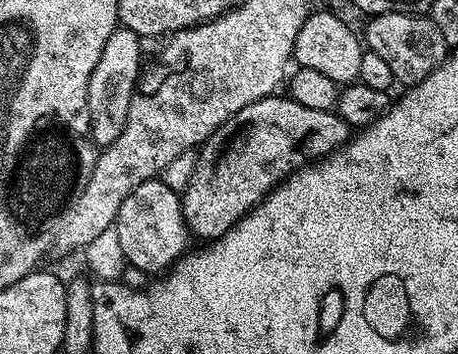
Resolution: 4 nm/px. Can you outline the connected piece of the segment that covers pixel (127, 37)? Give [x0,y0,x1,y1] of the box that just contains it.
[87,26,142,148]

